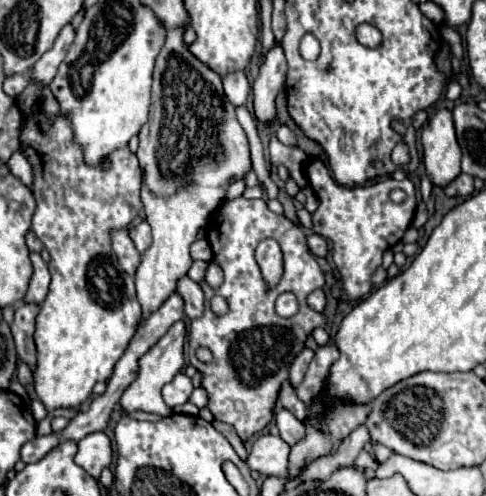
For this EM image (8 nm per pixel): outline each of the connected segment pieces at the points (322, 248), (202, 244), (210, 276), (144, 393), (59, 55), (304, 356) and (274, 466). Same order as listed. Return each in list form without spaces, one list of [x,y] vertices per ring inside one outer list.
[[[312,234],[312,236],[308,236],[308,246],[310,246],[310,250],[312,250],[312,254],[314,256],[326,256],[328,254],[328,244],[326,244],[326,240],[322,238],[322,236],[318,236],[318,234]]]
[[[196,240],[190,248],[190,254],[194,260],[206,260],[206,262],[212,260],[212,248],[206,240]]]
[[[210,262],[210,268],[208,268],[208,272],[206,272],[206,282],[216,290],[220,284],[222,284],[222,270],[218,270],[218,266],[214,266],[212,262]]]
[[[182,320],[174,322],[168,332],[138,360],[138,376],[136,380],[124,390],[122,398],[120,398],[120,406],[128,412],[134,410],[144,410],[144,412],[154,412],[158,416],[170,416],[172,408],[166,406],[166,402],[162,400],[162,386],[166,382],[170,382],[184,366],[184,338],[186,338],[186,324]]]
[[[66,24],[66,26],[60,30],[54,46],[52,46],[48,52],[44,52],[42,58],[34,64],[34,74],[32,74],[32,78],[34,78],[36,82],[40,82],[40,84],[50,84],[50,82],[52,82],[54,74],[58,72],[58,66],[60,66],[62,60],[66,58],[66,52],[68,52],[72,40],[74,40],[74,28],[72,28],[72,24]]]
[[[310,348],[302,350],[302,354],[298,354],[298,358],[294,358],[292,366],[290,366],[290,384],[292,388],[298,388],[298,384],[304,380],[304,374],[308,370],[308,364],[312,362],[314,352]]]
[[[264,434],[252,444],[246,464],[250,470],[258,470],[264,476],[276,476],[288,480],[290,478],[288,456],[290,446],[280,436]]]

